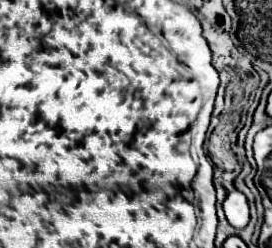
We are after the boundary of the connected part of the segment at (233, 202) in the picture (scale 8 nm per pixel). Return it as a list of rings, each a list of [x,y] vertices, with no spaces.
[[[229,191],[227,199],[223,203],[223,211],[225,217],[229,221],[229,225],[233,225],[235,229],[245,229],[249,223],[249,205],[247,205],[247,197],[241,191]]]

